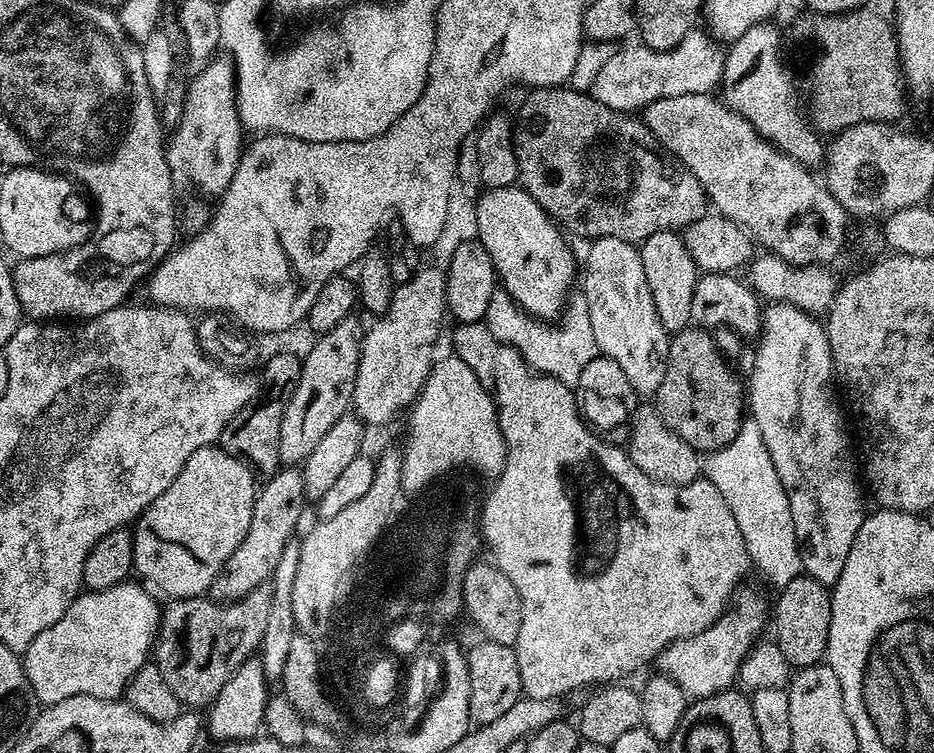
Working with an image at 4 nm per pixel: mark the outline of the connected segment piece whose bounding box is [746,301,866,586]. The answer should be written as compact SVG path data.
M780 301L771 303L763 311L764 318L758 337L758 348L752 364L750 382L748 381L748 410L762 431L763 442L770 452L771 462L778 470L778 478L786 490L790 502L790 514L794 518L796 545L800 547L800 567L809 576L825 586L838 582L842 566L854 538L866 515L864 500L860 497L862 480L858 475L858 464L844 422L844 416L832 392L834 373L832 370L832 351L825 325L815 315L804 312L793 304Z

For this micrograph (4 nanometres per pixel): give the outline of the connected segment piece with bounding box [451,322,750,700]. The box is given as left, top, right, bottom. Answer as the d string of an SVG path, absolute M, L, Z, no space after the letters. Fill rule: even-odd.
M481 322L478 324L461 324L455 325L456 329L452 332L452 348L451 351L462 362L466 362L466 366L470 366L470 370L474 370L474 374L478 378L478 382L482 382L482 386L487 388L492 393L492 399L495 400L500 418L500 429L502 430L502 438L504 439L504 468L500 471L500 475L495 477L492 489L486 492L483 497L483 508L480 514L480 531L483 535L483 543L489 548L492 547L491 559L496 567L502 570L502 574L506 574L506 578L510 578L510 582L514 582L514 590L518 590L518 598L522 602L522 627L518 629L518 642L514 645L516 657L518 658L518 674L522 678L522 692L524 696L530 698L542 698L543 700L555 700L557 698L567 697L569 694L587 689L587 684L591 686L604 686L609 682L619 681L621 678L628 678L631 672L639 670L643 664L651 665L656 657L660 655L662 650L666 650L666 646L670 646L679 640L685 640L696 634L702 634L702 630L706 630L710 626L714 626L714 622L719 616L723 616L726 609L729 607L730 601L737 595L738 589L741 587L740 579L747 574L748 568L750 572L750 561L748 551L746 550L746 542L742 538L742 530L738 530L738 522L734 522L734 514L730 514L730 506L726 506L726 498L722 498L722 494L718 494L718 486L711 484L707 478L701 478L690 482L684 488L679 488L673 484L663 484L654 478L650 478L646 474L642 474L642 470L638 470L638 466L634 466L634 462L629 458L627 451L623 447L615 448L612 444L607 444L607 439L601 438L589 425L586 423L583 416L580 414L580 408L576 404L576 393L569 385L562 383L558 378L550 375L544 375L540 372L533 371L533 368L523 360L522 354L510 347L496 341L486 324Z

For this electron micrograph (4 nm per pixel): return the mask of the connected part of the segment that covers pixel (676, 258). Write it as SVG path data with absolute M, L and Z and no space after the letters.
M669 230L650 234L639 245L642 267L646 272L647 285L650 286L654 307L661 319L662 326L669 334L684 331L692 324L690 302L694 298L694 286L698 279L698 269L686 242L679 231Z

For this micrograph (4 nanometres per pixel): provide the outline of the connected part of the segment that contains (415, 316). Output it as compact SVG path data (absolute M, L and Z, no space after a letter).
M443 267L424 268L413 271L406 284L399 285L392 293L390 306L384 315L373 319L364 333L362 350L358 358L358 378L354 378L352 408L355 415L365 425L388 424L399 412L407 413L416 403L417 396L424 388L426 378L434 363L432 347L436 344L436 335L440 332L440 323L446 320L446 272Z

